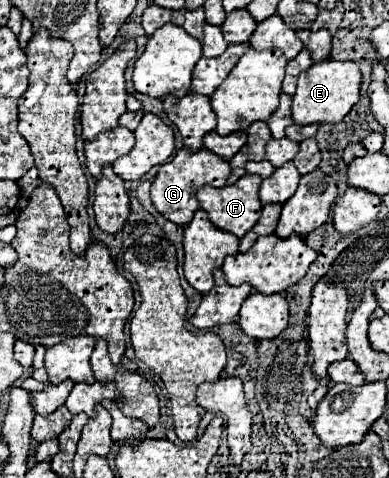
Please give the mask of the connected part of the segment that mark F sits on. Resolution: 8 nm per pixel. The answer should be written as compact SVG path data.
M244 175L234 185L226 185L226 187L220 187L220 189L206 185L206 187L196 191L196 199L200 203L200 209L208 213L208 219L214 227L228 231L228 233L234 233L236 237L242 237L260 219L260 213L262 213L262 203L258 199L260 183L262 183L260 177Z

